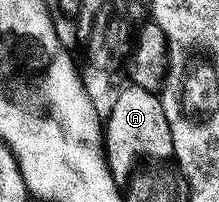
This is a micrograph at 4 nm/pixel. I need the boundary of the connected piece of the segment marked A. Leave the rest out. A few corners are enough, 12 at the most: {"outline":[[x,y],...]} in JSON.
{"outline":[[128,85],[105,116],[107,167],[116,181],[138,155],[170,160],[163,100]]}

